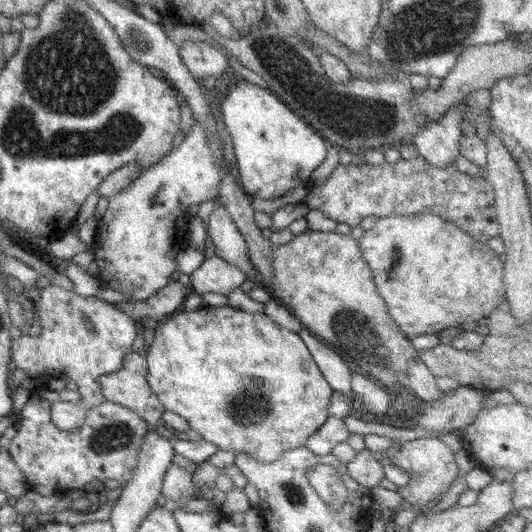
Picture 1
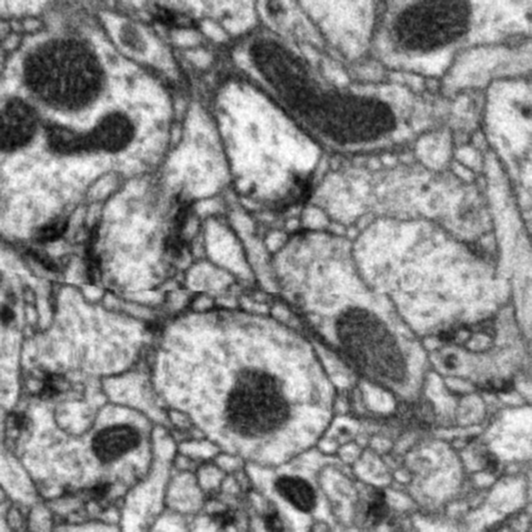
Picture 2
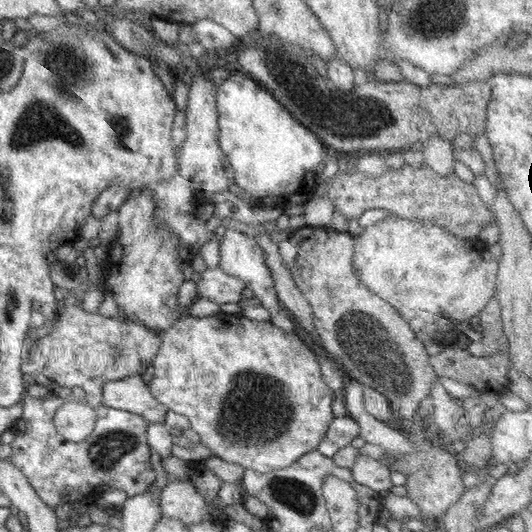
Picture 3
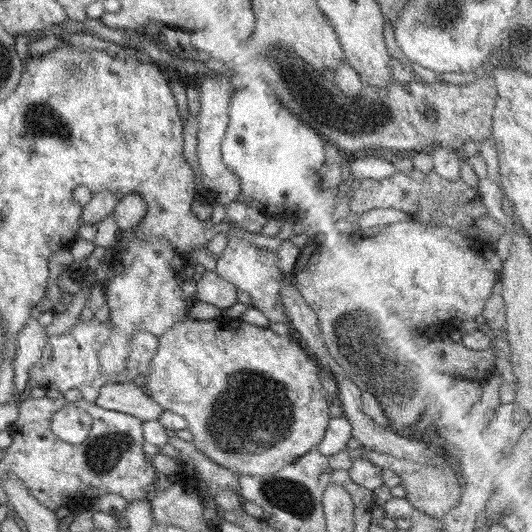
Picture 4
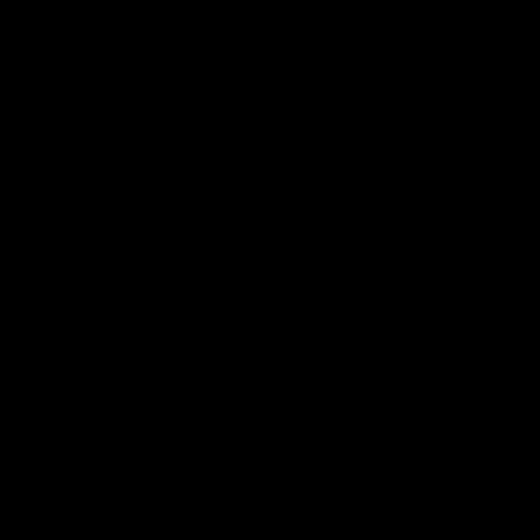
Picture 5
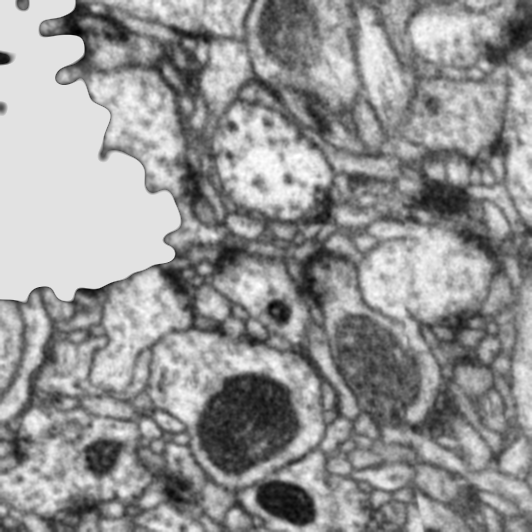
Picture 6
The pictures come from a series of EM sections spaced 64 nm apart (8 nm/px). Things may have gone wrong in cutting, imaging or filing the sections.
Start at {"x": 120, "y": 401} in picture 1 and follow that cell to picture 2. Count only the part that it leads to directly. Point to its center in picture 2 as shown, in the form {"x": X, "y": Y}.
{"x": 134, "y": 388}

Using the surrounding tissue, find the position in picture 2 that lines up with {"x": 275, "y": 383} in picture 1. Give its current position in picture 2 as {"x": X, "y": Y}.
{"x": 282, "y": 383}

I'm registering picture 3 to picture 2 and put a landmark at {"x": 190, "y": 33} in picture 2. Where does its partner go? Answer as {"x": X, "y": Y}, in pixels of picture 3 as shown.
{"x": 190, "y": 29}

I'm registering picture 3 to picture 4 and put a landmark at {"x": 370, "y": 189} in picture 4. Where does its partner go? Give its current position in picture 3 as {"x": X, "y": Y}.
{"x": 367, "y": 190}

